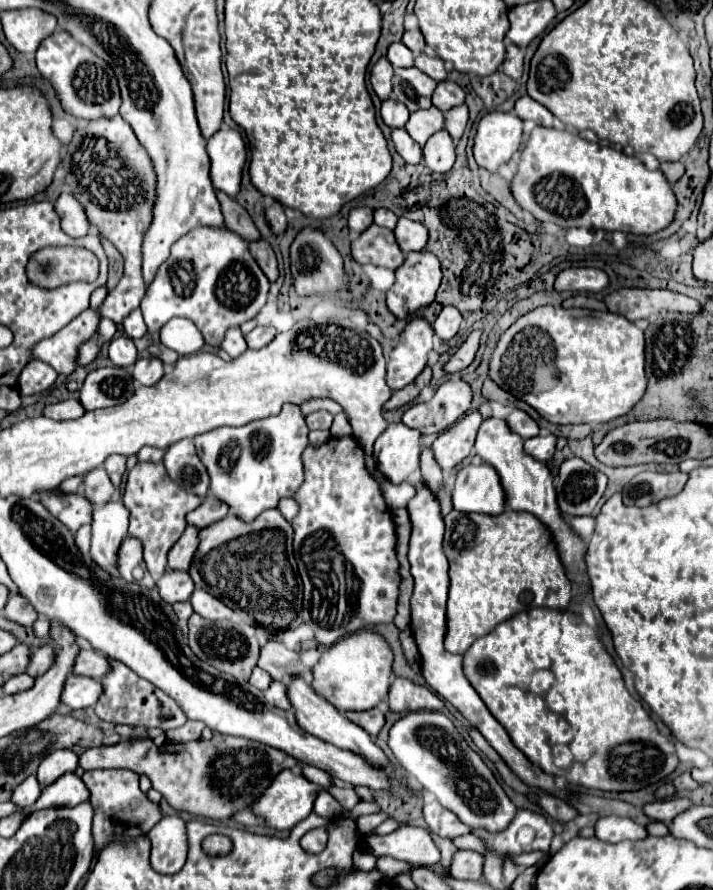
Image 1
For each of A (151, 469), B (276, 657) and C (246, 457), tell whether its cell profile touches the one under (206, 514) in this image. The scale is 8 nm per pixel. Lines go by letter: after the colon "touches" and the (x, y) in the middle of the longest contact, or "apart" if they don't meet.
A: touches (192, 510)
B: apart
C: touches (221, 501)

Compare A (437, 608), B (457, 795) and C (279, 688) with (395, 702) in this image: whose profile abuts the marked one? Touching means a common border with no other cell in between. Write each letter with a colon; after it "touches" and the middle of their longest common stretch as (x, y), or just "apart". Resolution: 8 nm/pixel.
A: touches (438, 694)
B: touches (422, 710)
C: apart

